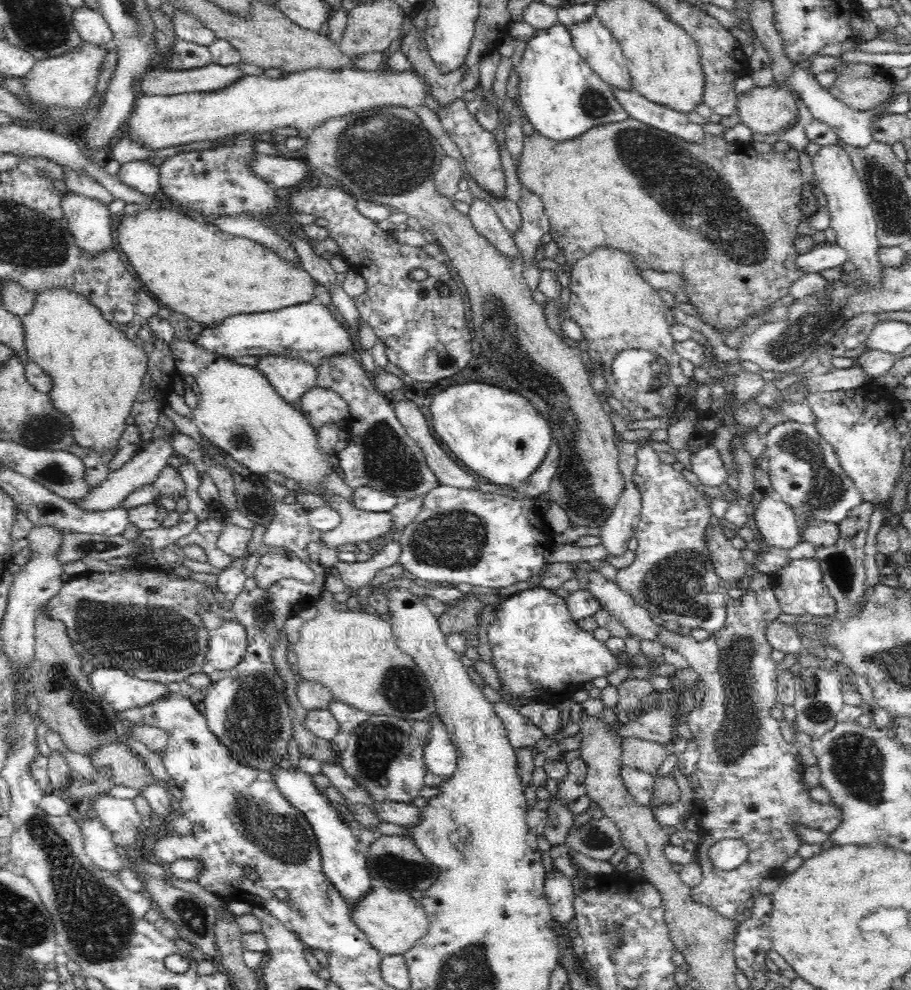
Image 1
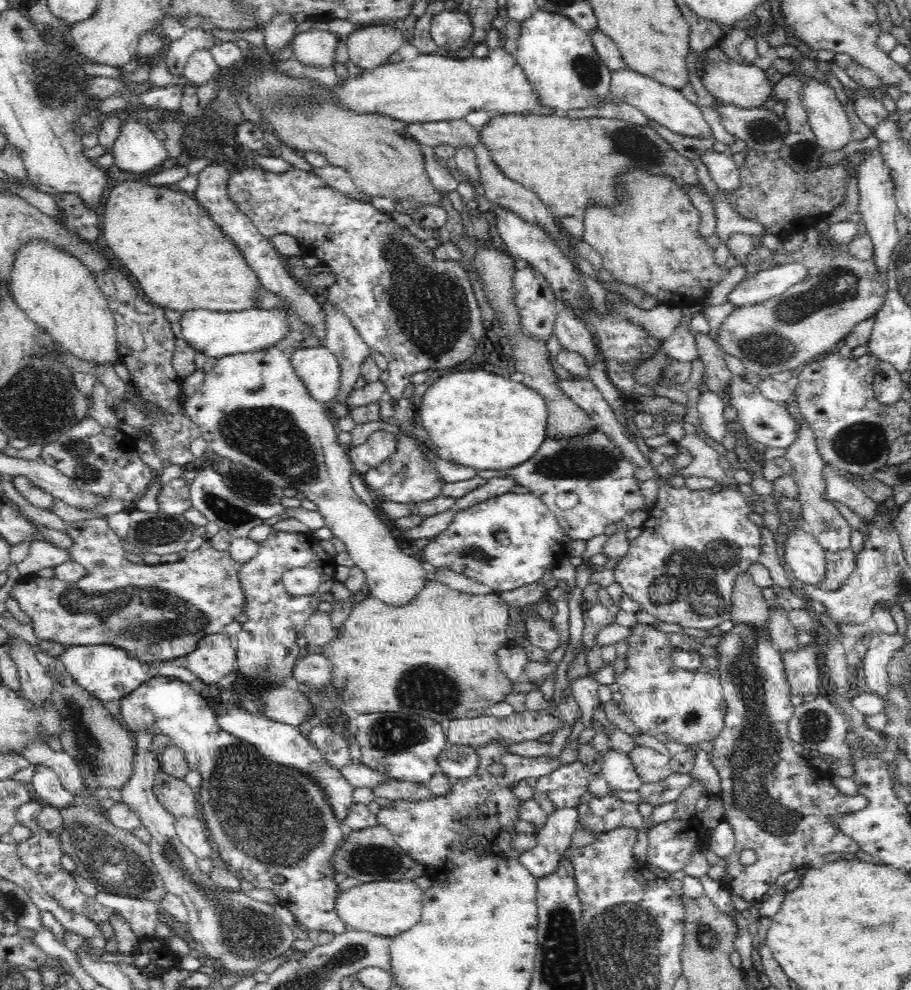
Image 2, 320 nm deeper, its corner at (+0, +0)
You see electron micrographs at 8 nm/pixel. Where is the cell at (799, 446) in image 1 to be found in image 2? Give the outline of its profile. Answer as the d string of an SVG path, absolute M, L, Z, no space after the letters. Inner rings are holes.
M737 376L730 378L730 386L726 391L730 397L730 413L735 414L746 436L768 447L783 448L782 450L786 450L798 438L798 421L790 417L783 404L766 399L756 387Z

